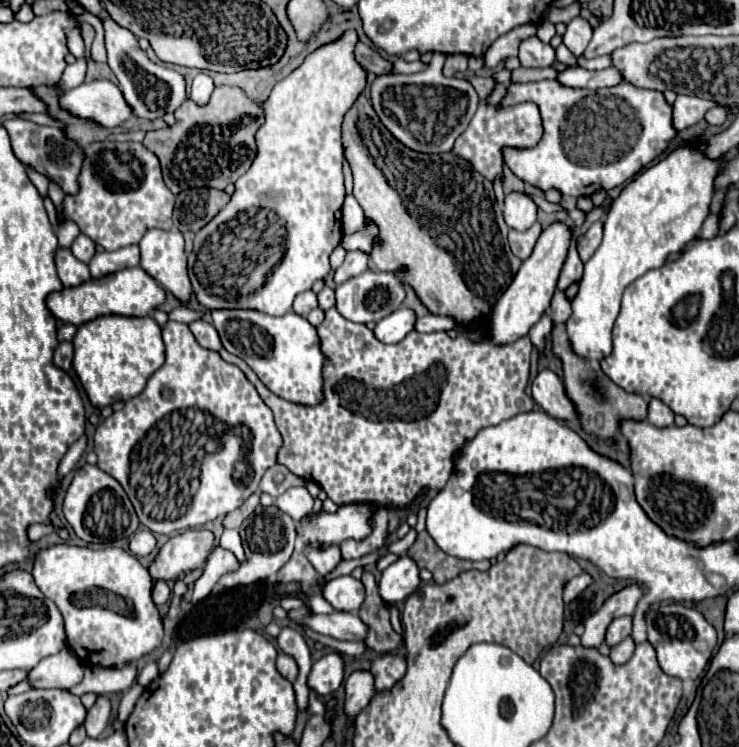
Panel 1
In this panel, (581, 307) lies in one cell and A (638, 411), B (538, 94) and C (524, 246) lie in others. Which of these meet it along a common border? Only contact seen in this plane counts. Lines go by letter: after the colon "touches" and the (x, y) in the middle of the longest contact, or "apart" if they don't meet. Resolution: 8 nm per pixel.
A: touches (572, 349)
B: touches (634, 177)
C: apart

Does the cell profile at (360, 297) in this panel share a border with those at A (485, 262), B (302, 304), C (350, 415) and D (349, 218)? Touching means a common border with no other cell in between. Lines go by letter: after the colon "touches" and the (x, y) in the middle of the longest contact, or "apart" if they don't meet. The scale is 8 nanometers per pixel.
A: touches (384, 270)
B: apart
C: touches (350, 319)
D: apart

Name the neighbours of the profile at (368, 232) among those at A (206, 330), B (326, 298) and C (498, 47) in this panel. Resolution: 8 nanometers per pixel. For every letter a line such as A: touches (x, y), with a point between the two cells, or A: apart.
A: apart
B: apart
C: apart

